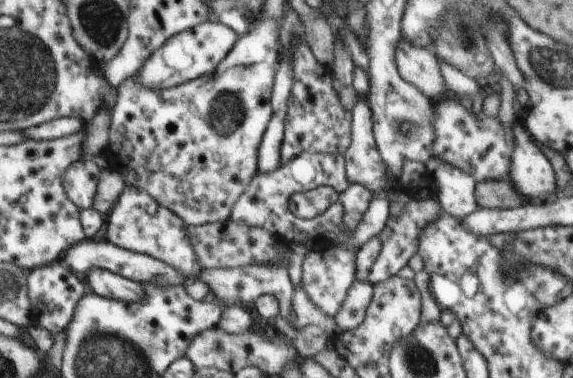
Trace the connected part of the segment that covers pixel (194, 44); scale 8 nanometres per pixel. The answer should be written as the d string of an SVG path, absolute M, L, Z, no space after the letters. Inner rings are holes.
M210 20L204 21L194 28L186 29L171 36L162 47L152 52L132 78L135 78L148 89L177 87L201 77L204 73L214 72L218 63L224 60L227 52L232 50L238 39L239 36L229 26Z

